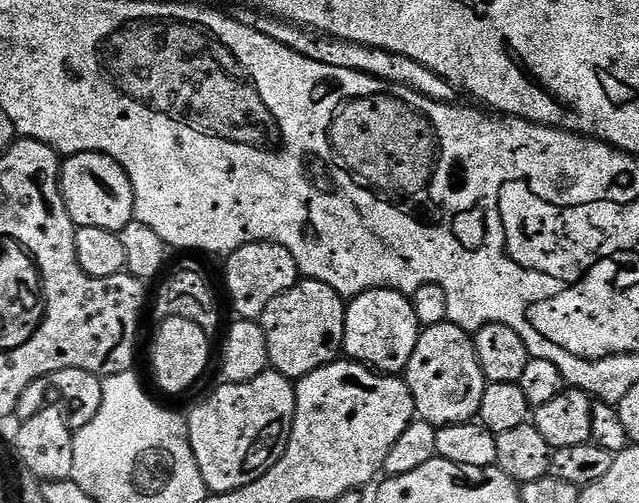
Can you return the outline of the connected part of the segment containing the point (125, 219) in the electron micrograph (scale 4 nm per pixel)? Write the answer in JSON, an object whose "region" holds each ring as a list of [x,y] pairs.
{"region":[[[84,152],[68,157],[61,165],[63,202],[78,228],[95,226],[95,230],[121,233],[134,220],[135,194],[125,168],[107,154]]]}

